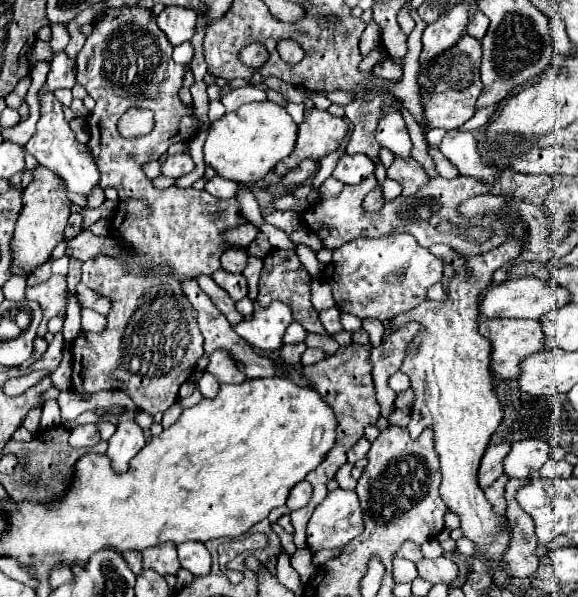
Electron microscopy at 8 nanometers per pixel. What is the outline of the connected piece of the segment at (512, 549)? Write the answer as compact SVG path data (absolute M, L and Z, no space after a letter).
M509 479L505 487L507 499L507 521L511 525L511 543L505 549L503 561L507 563L507 573L511 577L529 577L539 567L537 549L537 535L533 519L517 505L515 493L517 489L527 483L527 479Z

